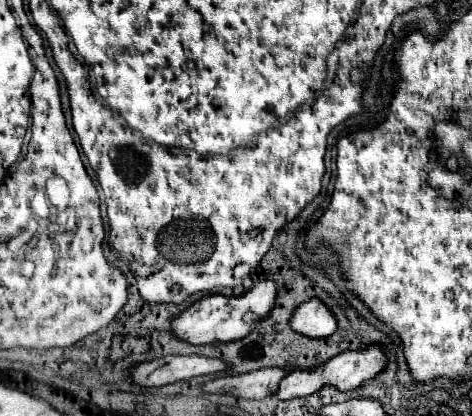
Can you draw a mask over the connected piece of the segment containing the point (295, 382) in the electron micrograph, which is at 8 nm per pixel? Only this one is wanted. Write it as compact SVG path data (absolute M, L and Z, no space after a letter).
M371 344L371 346L367 346L361 352L343 352L343 354L337 354L331 360L315 366L313 370L301 370L301 368L291 370L281 380L279 390L273 396L279 398L279 400L293 400L293 398L301 398L301 396L305 398L305 396L311 396L311 394L319 392L323 386L333 386L333 388L337 388L341 392L349 392L349 390L357 388L361 382L375 378L385 368L385 364L387 364L387 360L385 360L383 350L377 344Z

